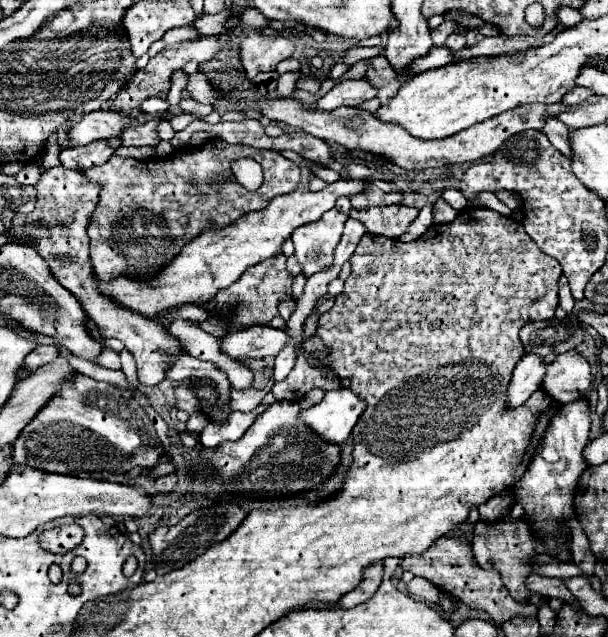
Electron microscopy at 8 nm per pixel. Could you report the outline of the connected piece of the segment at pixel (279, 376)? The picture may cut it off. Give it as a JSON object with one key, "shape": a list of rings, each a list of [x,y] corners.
{"shape":[[[289,344],[289,348],[283,348],[273,364],[273,382],[281,382],[289,376],[289,372],[295,366],[295,352],[293,352],[293,344]]]}

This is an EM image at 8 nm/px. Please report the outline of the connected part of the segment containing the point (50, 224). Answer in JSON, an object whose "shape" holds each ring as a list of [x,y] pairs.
{"shape":[[[51,168],[41,174],[41,180],[37,186],[37,206],[31,214],[15,214],[13,226],[9,228],[9,242],[21,242],[18,234],[26,227],[30,235],[28,244],[35,248],[41,258],[49,264],[53,276],[59,280],[63,288],[67,288],[83,306],[87,316],[97,324],[103,338],[119,338],[125,348],[135,356],[137,362],[137,382],[143,386],[155,386],[165,378],[167,366],[173,362],[169,356],[177,356],[183,350],[179,344],[167,334],[167,328],[155,320],[149,320],[121,304],[117,304],[111,296],[105,296],[99,290],[99,284],[95,280],[95,272],[91,268],[89,260],[89,236],[87,236],[87,224],[95,212],[95,206],[99,202],[99,184],[93,184],[85,180],[81,170],[69,170],[69,168]]]}

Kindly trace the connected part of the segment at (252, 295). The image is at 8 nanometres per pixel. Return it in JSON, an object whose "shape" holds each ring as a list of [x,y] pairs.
{"shape":[[[275,256],[273,260],[265,260],[261,264],[255,264],[237,280],[237,284],[231,284],[229,288],[217,292],[217,296],[205,304],[199,304],[199,308],[207,310],[211,318],[225,318],[229,322],[227,334],[239,332],[243,328],[249,328],[253,324],[267,324],[273,318],[279,316],[279,302],[289,299],[291,294],[293,276],[285,268],[285,256]]]}

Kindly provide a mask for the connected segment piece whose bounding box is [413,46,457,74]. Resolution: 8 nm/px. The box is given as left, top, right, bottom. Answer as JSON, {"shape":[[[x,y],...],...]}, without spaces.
{"shape":[[[431,48],[429,56],[423,56],[421,60],[417,60],[417,64],[413,64],[413,72],[425,72],[425,70],[433,70],[439,66],[445,66],[449,62],[455,62],[455,54],[449,48]]]}

